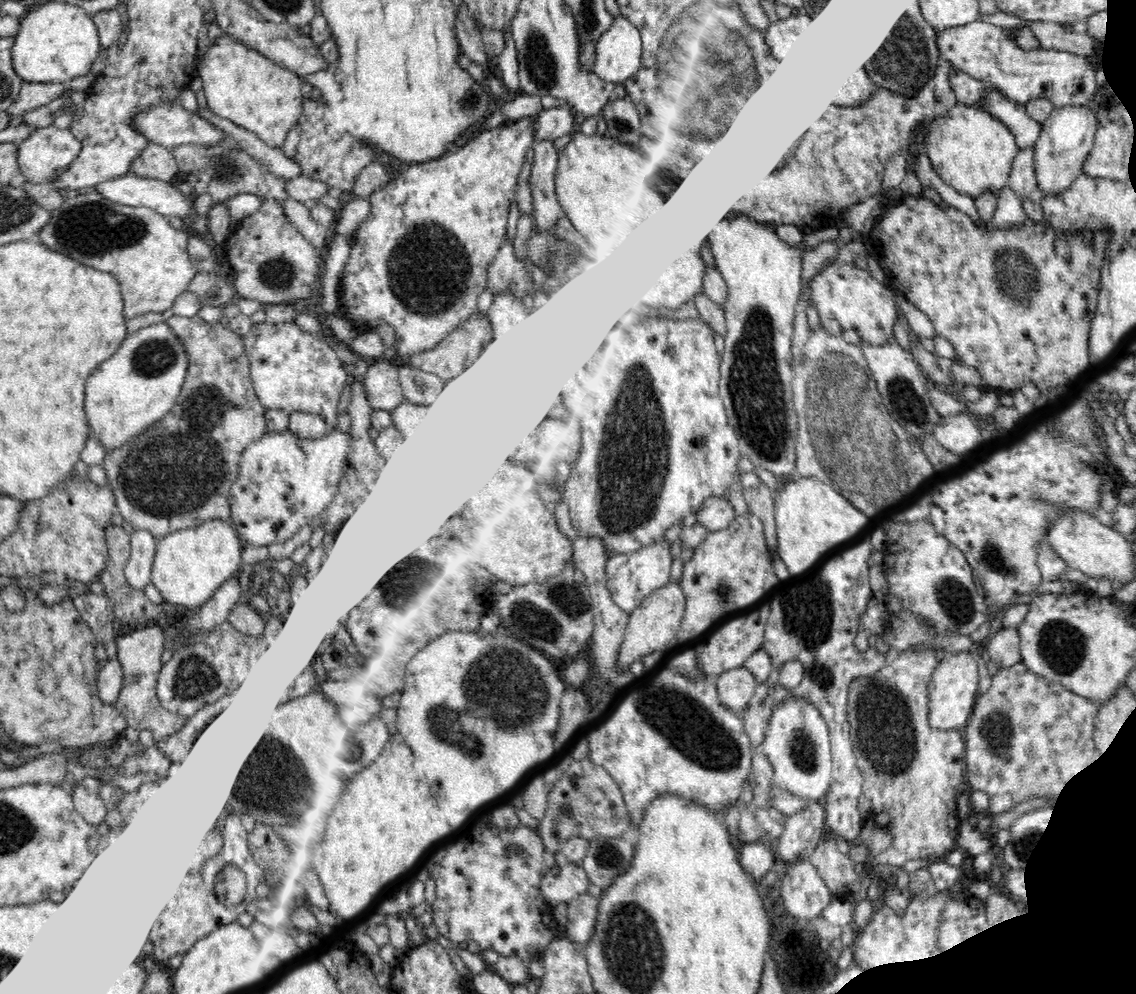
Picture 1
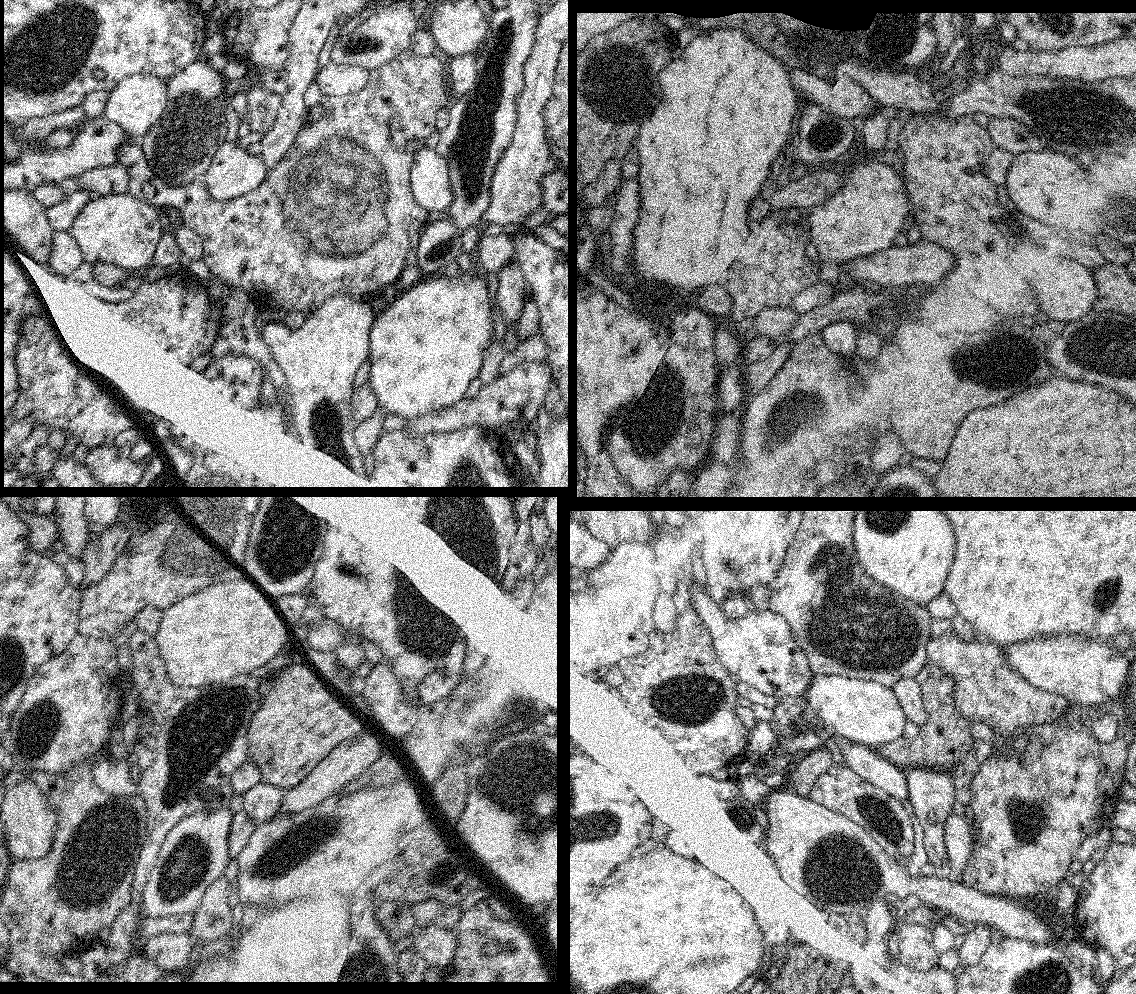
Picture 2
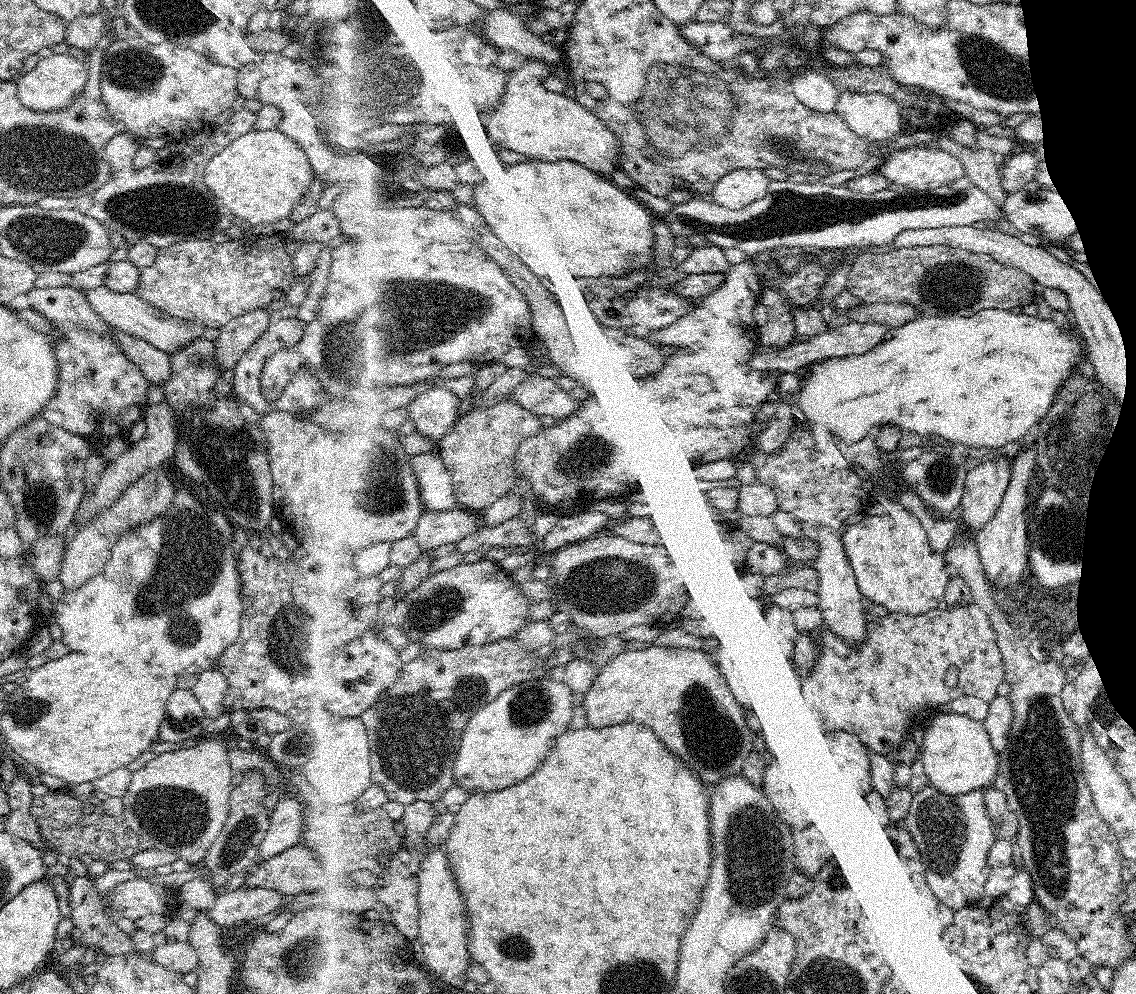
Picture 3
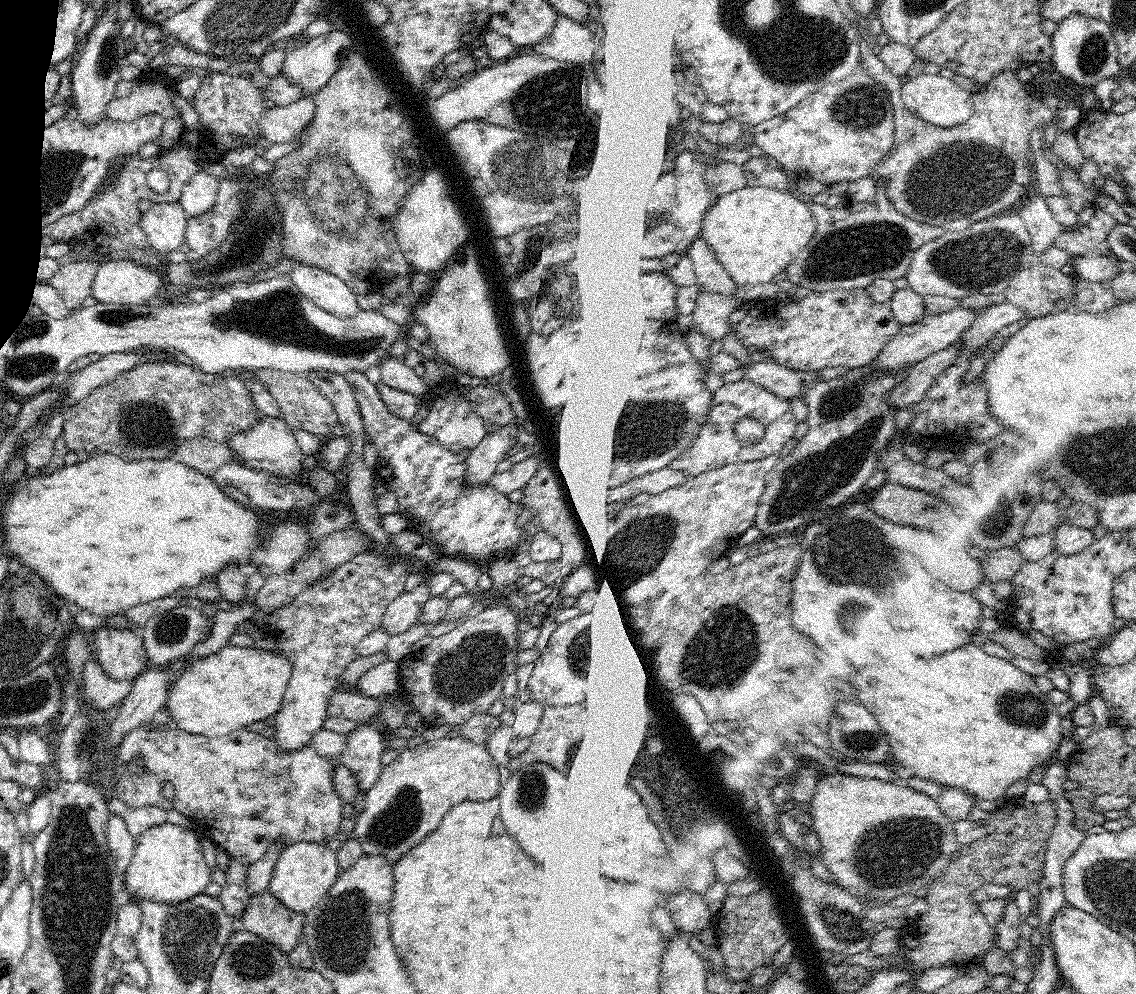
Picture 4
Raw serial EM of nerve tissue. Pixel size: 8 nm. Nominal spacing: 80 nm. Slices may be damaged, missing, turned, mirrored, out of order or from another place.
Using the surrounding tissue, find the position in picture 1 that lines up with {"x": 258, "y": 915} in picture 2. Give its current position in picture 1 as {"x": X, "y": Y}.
{"x": 715, "y": 798}

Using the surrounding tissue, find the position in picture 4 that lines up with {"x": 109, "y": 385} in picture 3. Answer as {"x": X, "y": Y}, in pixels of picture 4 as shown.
{"x": 942, "y": 409}

